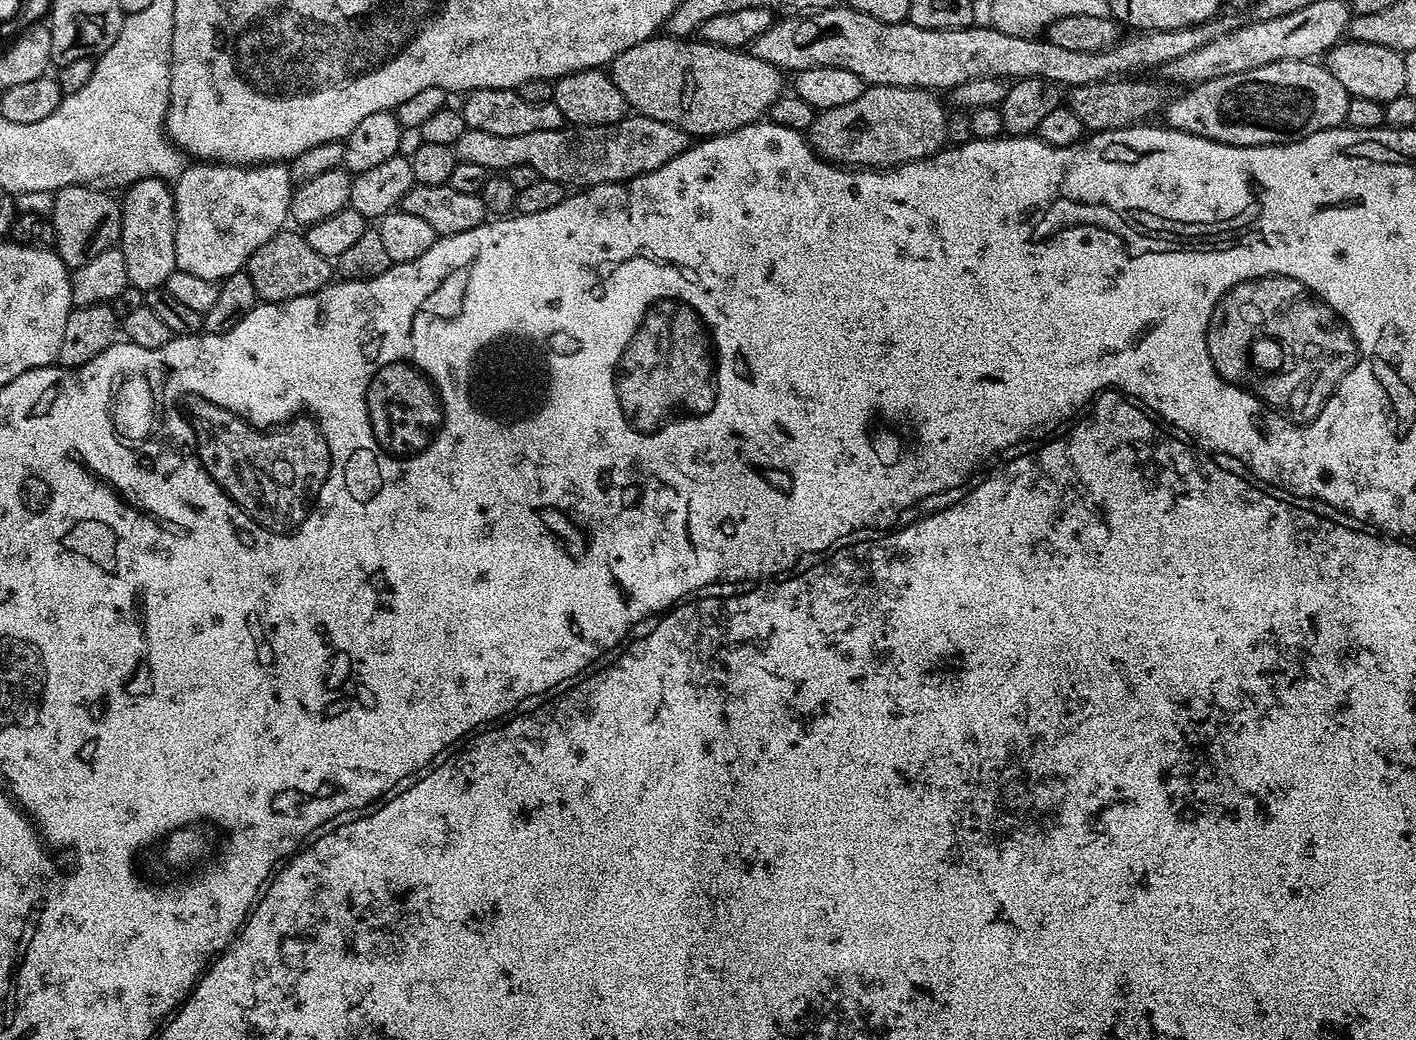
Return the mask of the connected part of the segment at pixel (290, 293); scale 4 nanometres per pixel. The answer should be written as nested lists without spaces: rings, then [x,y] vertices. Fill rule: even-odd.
[[[281,230],[274,238],[262,242],[254,254],[250,254],[246,271],[254,284],[257,297],[265,304],[281,304],[294,298],[309,296],[328,287],[334,280],[333,261],[310,247],[307,235],[299,231]]]

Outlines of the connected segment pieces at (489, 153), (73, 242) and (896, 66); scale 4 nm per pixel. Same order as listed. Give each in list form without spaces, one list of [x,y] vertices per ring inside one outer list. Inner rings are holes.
[[[629,114],[606,126],[565,126],[558,130],[534,130],[534,134],[514,134],[514,138],[506,138],[503,134],[486,134],[486,130],[469,128],[462,134],[462,138],[458,138],[454,147],[457,161],[474,162],[474,166],[487,168],[492,174],[507,173],[514,166],[530,166],[536,171],[537,177],[565,186],[577,184],[575,187],[583,190],[593,188],[595,184],[620,184],[624,180],[632,180],[635,176],[645,176],[648,172],[658,170],[690,147],[690,137],[678,126],[658,122],[649,116]]]
[[[67,184],[51,197],[52,216],[50,223],[54,237],[54,250],[67,264],[69,269],[75,270],[86,266],[86,262],[94,262],[102,250],[117,247],[120,239],[121,201],[115,195],[101,190],[96,186],[83,184]]]
[[[841,6],[838,8],[821,8],[819,12],[801,14],[777,19],[766,30],[766,34],[758,34],[750,45],[754,58],[762,58],[762,62],[770,62],[775,68],[787,70],[795,74],[814,66],[838,66],[842,70],[850,70],[864,80],[865,85],[881,84],[882,86],[906,86],[907,88],[927,88],[929,90],[951,90],[962,82],[970,82],[974,78],[1004,77],[1009,82],[1022,78],[1041,76],[1061,86],[1077,84],[1095,84],[1097,80],[1119,77],[1121,74],[1136,74],[1139,68],[1159,69],[1161,64],[1172,62],[1174,58],[1182,58],[1182,54],[1190,54],[1190,50],[1198,50],[1202,45],[1217,36],[1215,23],[1195,24],[1193,28],[1175,28],[1174,30],[1144,30],[1132,37],[1121,39],[1120,43],[1107,48],[1105,52],[1087,52],[1086,50],[1065,50],[1062,46],[1054,46],[1047,38],[1031,38],[1029,36],[1011,36],[1002,34],[991,26],[973,26],[962,30],[922,30],[910,23],[891,24],[878,22],[878,18],[870,18],[870,14],[862,14],[858,10]]]

